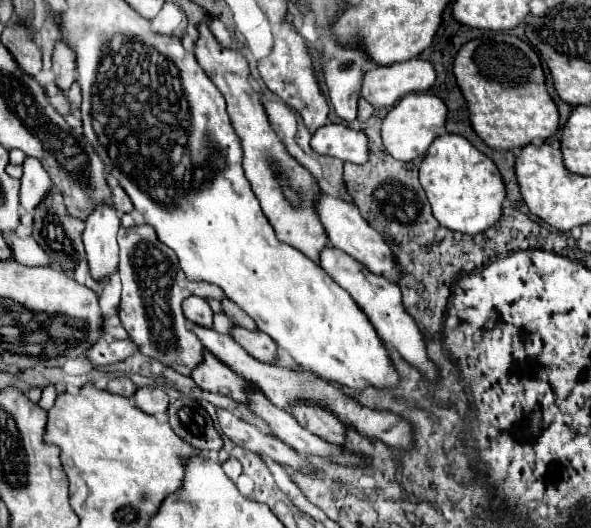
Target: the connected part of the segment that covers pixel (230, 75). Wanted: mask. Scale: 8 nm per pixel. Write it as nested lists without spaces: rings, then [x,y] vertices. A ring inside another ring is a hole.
[[[200,23],[198,25],[198,41],[194,45],[194,55],[196,55],[198,63],[200,63],[200,67],[206,71],[206,75],[212,79],[212,83],[218,87],[218,91],[224,95],[226,105],[228,105],[230,121],[232,121],[234,131],[240,137],[244,149],[250,147],[250,155],[248,153],[244,155],[246,157],[244,159],[244,173],[246,173],[246,179],[252,185],[252,191],[256,193],[256,197],[262,203],[264,215],[268,217],[268,221],[274,227],[276,235],[284,243],[300,249],[304,255],[308,255],[312,261],[318,263],[318,253],[328,245],[328,237],[326,237],[324,227],[318,221],[318,215],[316,215],[314,205],[312,205],[314,203],[314,197],[318,193],[318,181],[312,177],[312,173],[308,169],[304,169],[286,151],[286,147],[282,145],[282,141],[278,139],[278,135],[270,127],[270,121],[268,121],[266,111],[264,111],[264,105],[260,103],[258,93],[248,83],[248,61],[244,59],[242,53],[238,53],[234,49],[222,47],[216,41],[216,37],[210,33],[210,29],[208,29],[206,23]],[[270,161],[276,161],[276,165],[280,165],[278,169],[282,173],[286,173],[286,177],[290,179],[290,185],[294,185],[294,189],[302,193],[304,201],[302,201],[300,207],[292,207],[284,199],[282,189],[280,189],[278,179],[276,179],[276,173],[270,171],[270,169],[274,169],[274,167],[270,167]]]

